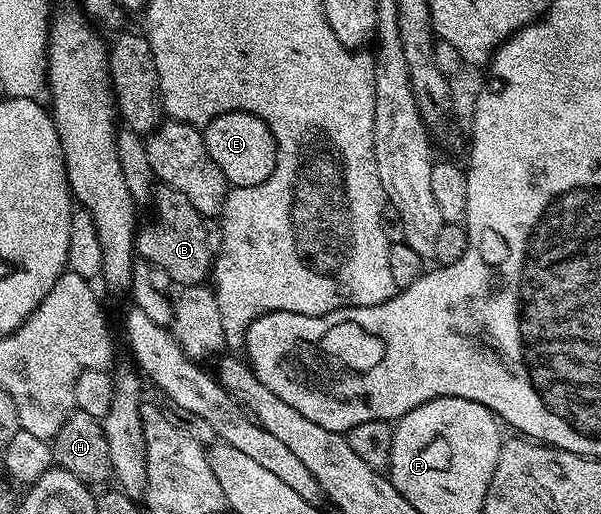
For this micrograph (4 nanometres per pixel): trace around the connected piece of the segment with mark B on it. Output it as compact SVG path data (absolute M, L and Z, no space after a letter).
M159 186L152 196L154 220L137 228L136 251L150 263L155 263L172 282L182 287L196 287L211 274L212 251L210 235L206 232L207 220L176 189Z

